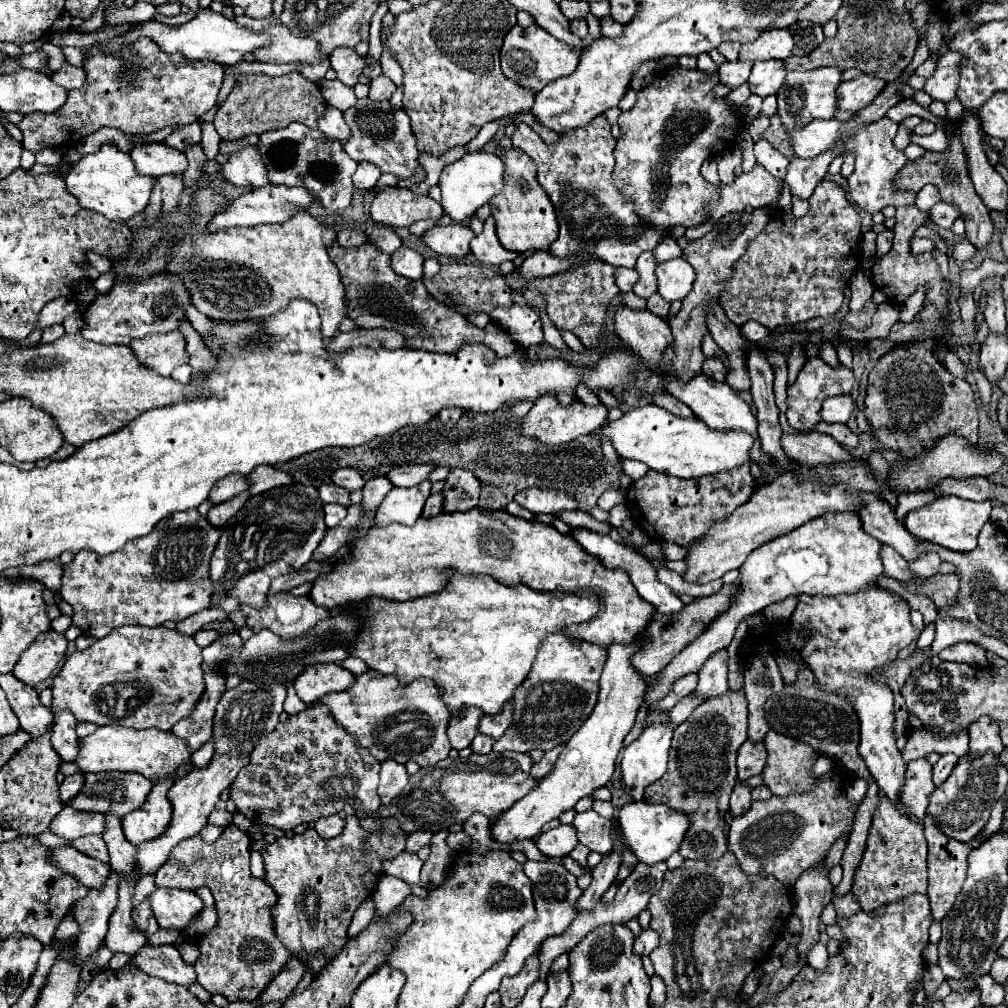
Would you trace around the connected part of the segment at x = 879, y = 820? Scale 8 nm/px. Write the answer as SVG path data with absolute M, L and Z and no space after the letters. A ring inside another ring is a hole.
M878 791L878 807L868 831L868 845L864 857L854 873L852 895L862 911L874 911L880 905L898 901L910 893L926 893L926 839L924 825L898 815L892 801Z

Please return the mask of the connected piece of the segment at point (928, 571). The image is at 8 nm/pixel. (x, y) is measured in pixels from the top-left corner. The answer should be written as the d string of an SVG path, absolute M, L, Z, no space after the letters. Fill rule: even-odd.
M924 553L918 559L910 561L908 569L910 569L910 573L914 573L920 579L928 579L928 577L938 573L940 565L942 563L940 563L940 557L936 557L936 553Z

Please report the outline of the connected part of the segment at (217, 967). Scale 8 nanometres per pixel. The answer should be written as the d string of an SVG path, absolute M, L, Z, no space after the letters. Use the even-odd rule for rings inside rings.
M228 825L212 845L200 837L190 837L176 845L168 861L156 873L156 887L192 891L208 887L216 899L218 923L196 943L200 955L194 963L194 971L206 991L220 993L228 1001L256 1001L266 985L280 973L288 957L292 957L284 945L280 945L272 929L270 907L276 903L276 893L272 893L264 879L252 877L250 835L236 825Z

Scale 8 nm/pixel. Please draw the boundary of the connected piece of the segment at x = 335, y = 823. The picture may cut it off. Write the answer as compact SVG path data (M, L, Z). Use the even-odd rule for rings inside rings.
M330 815L330 817L320 817L316 823L314 823L314 829L318 831L320 837L324 839L332 839L332 837L338 837L344 829L344 819L340 815Z

